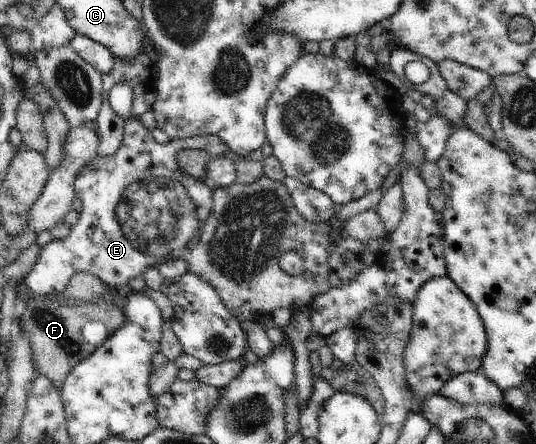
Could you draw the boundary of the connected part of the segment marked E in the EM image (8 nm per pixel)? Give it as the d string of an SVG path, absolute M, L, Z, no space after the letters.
M125 82L113 86L109 93L109 102L118 117L124 119L123 137L119 148L111 156L97 153L76 178L74 191L82 200L78 222L71 227L68 237L54 240L41 248L37 262L22 281L26 293L58 296L78 272L93 273L114 289L117 285L128 284L131 278L142 275L145 269L157 266L163 259L185 257L193 248L195 238L201 233L202 226L210 215L213 190L205 181L186 175L179 169L177 153L184 148L190 148L205 151L212 157L230 155L227 145L215 135L178 138L165 144L156 142L152 138L152 132L144 127L140 119L131 115L133 89Z

